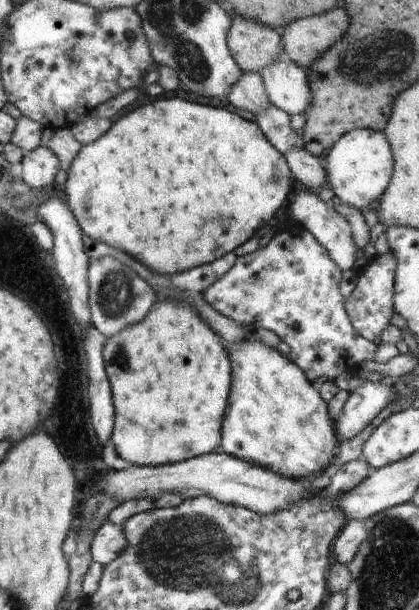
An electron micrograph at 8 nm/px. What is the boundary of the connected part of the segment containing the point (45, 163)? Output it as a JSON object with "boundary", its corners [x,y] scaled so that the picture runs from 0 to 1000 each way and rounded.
{"boundary":[[[95,239],[53,261],[50,293],[74,308],[103,313],[105,307],[129,300],[143,279],[143,261],[107,239]]]}

